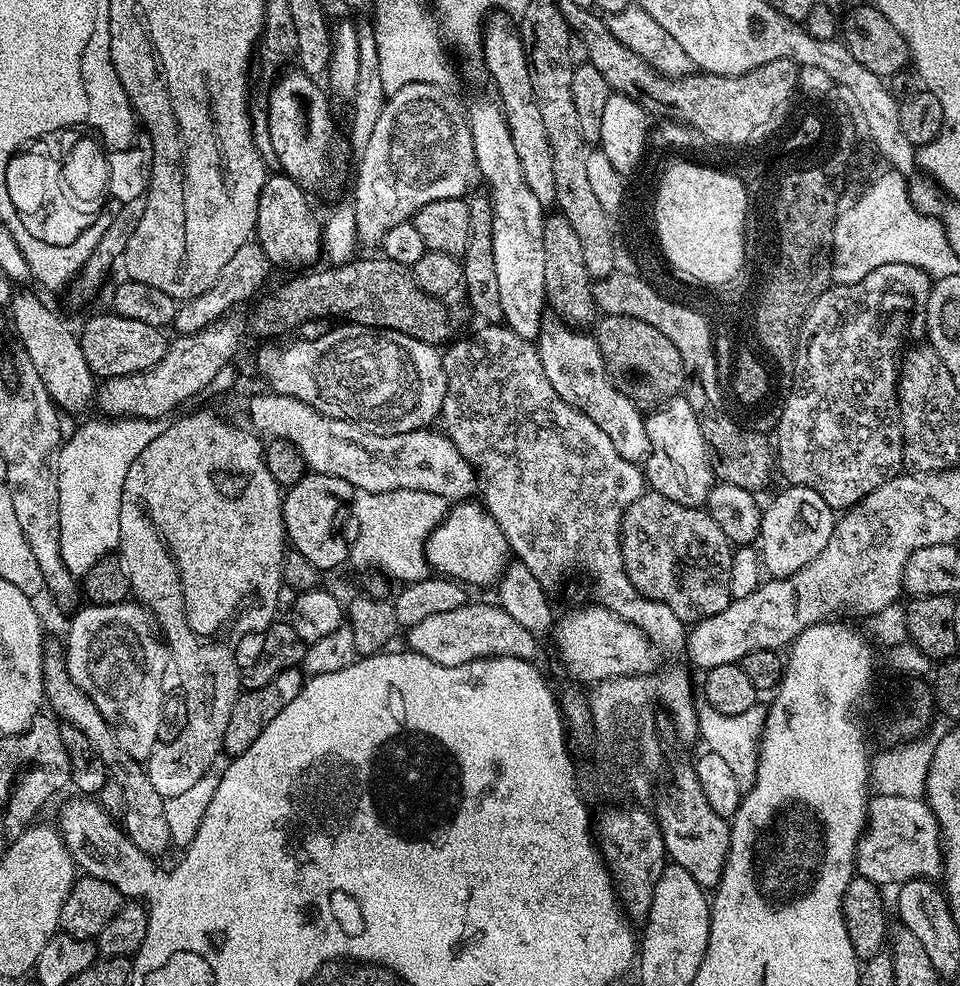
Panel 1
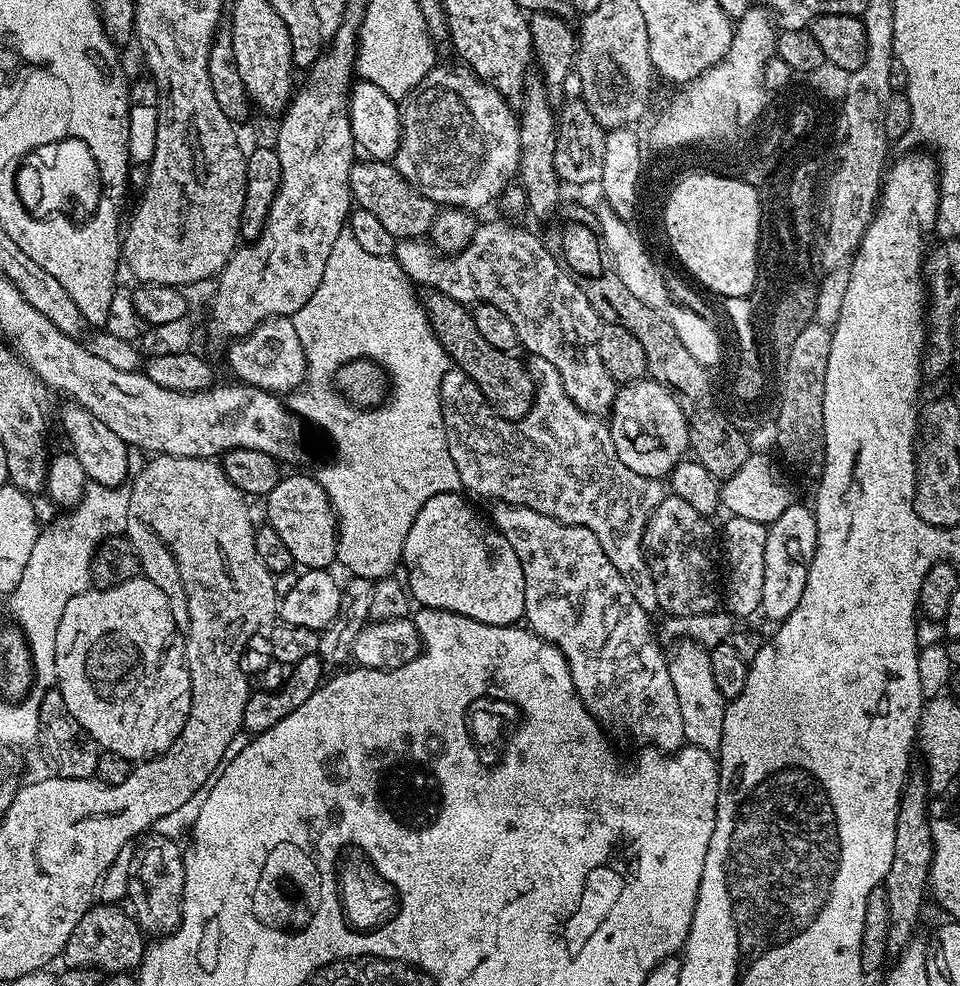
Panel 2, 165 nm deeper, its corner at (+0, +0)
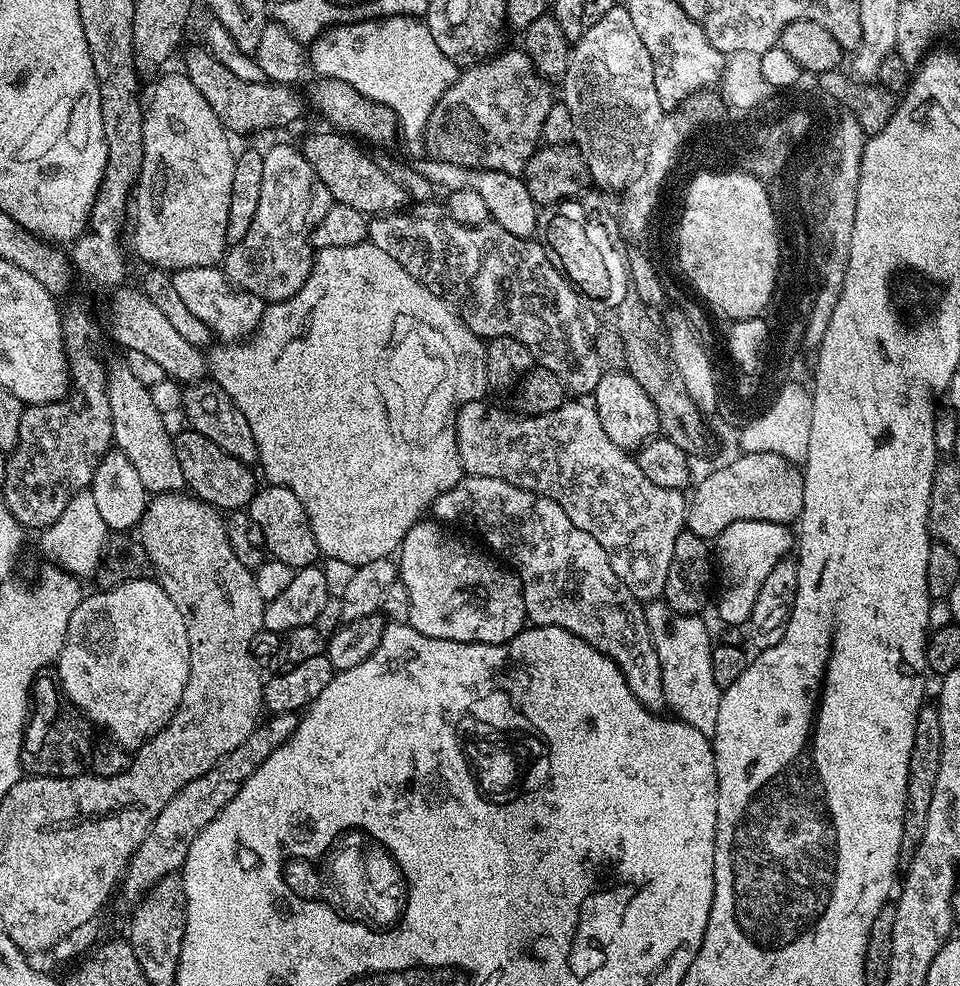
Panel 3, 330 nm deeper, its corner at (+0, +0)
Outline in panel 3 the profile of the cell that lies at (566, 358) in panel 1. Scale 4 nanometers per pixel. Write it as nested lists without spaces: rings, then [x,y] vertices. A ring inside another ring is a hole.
[[[431,202],[431,203],[417,203],[415,207],[412,209],[413,212],[408,212],[409,210],[401,210],[399,212],[389,212],[382,216],[377,216],[375,218],[369,219],[368,221],[368,240],[374,246],[378,246],[378,250],[383,250],[386,254],[390,254],[390,258],[394,258],[394,262],[398,262],[398,266],[402,266],[402,270],[406,270],[406,274],[410,274],[414,279],[417,280],[419,284],[422,286],[426,286],[426,290],[430,290],[430,294],[434,294],[435,296],[440,297],[440,299],[445,300],[448,304],[448,307],[452,309],[453,312],[456,313],[457,316],[463,320],[464,324],[468,329],[473,332],[478,337],[481,338],[491,338],[493,336],[513,336],[514,338],[518,338],[518,342],[522,342],[522,346],[526,346],[526,350],[530,350],[530,354],[532,355],[533,361],[539,367],[545,368],[546,370],[550,370],[554,373],[555,376],[558,377],[564,383],[565,389],[569,393],[572,392],[588,392],[588,394],[595,393],[596,387],[598,386],[598,382],[600,381],[600,377],[602,375],[602,369],[600,367],[600,363],[598,362],[598,354],[596,353],[596,334],[598,331],[598,321],[595,316],[592,315],[592,309],[589,307],[587,303],[582,299],[579,292],[576,291],[575,287],[570,283],[568,277],[564,275],[563,272],[559,272],[558,270],[554,270],[554,266],[550,266],[550,256],[547,254],[546,248],[543,247],[539,242],[532,238],[526,237],[515,237],[514,234],[510,234],[508,230],[504,230],[502,226],[495,224],[493,222],[487,222],[482,225],[478,225],[476,227],[464,227],[454,220],[454,218],[448,216],[445,213],[445,209],[441,207],[439,203]]]

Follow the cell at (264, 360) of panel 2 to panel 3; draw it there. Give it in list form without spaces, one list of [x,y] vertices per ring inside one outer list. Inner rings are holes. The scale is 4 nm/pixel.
[[[219,267],[215,268],[182,268],[171,273],[174,290],[186,302],[197,318],[202,318],[212,332],[213,337],[224,342],[240,342],[252,334],[259,327],[264,317],[266,301],[249,292],[242,292],[233,286],[228,277]]]

